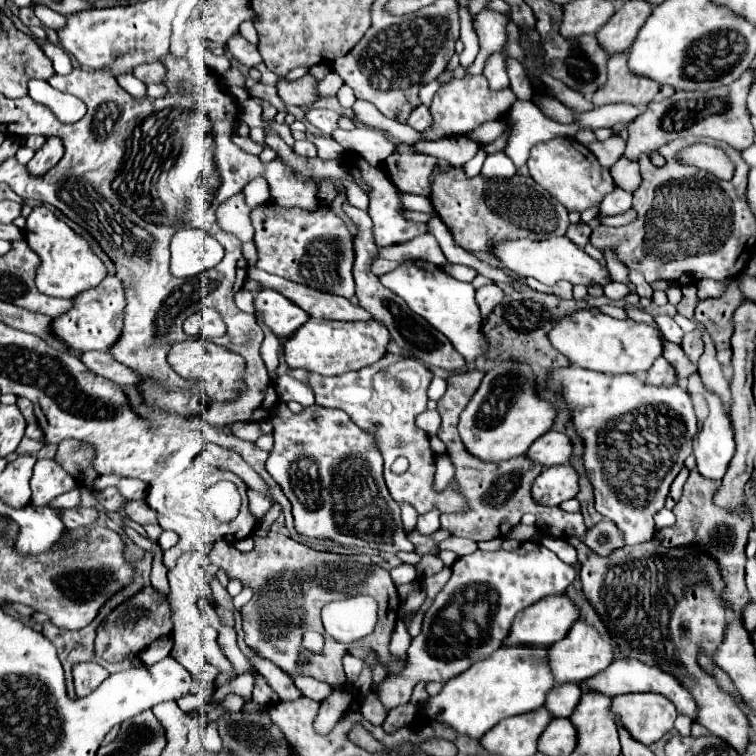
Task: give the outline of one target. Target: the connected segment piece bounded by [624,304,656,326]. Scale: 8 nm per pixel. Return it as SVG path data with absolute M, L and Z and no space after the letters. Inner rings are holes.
M626 304L626 306L624 306L624 310L626 310L628 318L630 318L630 320L634 320L634 322L644 322L644 324L656 326L654 318L652 318L652 316L650 316L646 310L642 310L642 308L636 308L636 306L632 306L632 304Z

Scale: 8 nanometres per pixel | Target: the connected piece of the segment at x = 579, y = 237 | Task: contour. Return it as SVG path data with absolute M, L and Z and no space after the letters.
M580 222L580 224L572 224L572 226L568 228L566 236L568 236L576 246L584 248L584 246L588 244L590 232L592 232L592 230L590 230L590 226L588 226L588 224L584 224L584 222Z

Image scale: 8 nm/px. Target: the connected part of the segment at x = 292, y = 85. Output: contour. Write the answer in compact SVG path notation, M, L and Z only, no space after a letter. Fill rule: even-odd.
M310 74L302 76L300 80L292 80L292 82L286 80L286 78L280 78L278 84L276 84L278 94L286 104L302 106L302 108L308 108L316 100L320 100L316 86L318 86L318 80Z

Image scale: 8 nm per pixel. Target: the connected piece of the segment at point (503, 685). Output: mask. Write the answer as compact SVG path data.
M515 645L500 648L488 658L472 664L460 676L446 682L442 692L426 702L424 712L450 724L460 734L482 738L500 720L544 706L548 690L552 690L556 684L546 658L548 646Z

